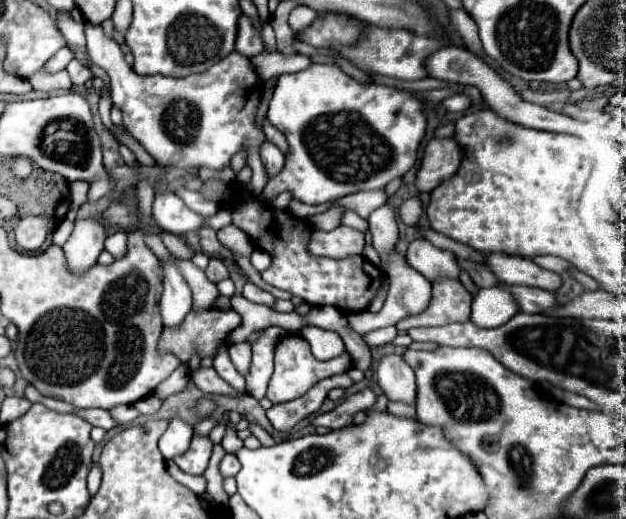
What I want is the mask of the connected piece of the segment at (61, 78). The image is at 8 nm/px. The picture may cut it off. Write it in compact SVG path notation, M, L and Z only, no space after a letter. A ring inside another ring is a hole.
M41 69L39 73L31 75L31 81L29 81L29 83L31 83L31 87L33 87L35 91L45 91L45 93L57 91L57 89L63 89L63 91L71 89L71 79L69 79L67 71L47 73L45 69Z

